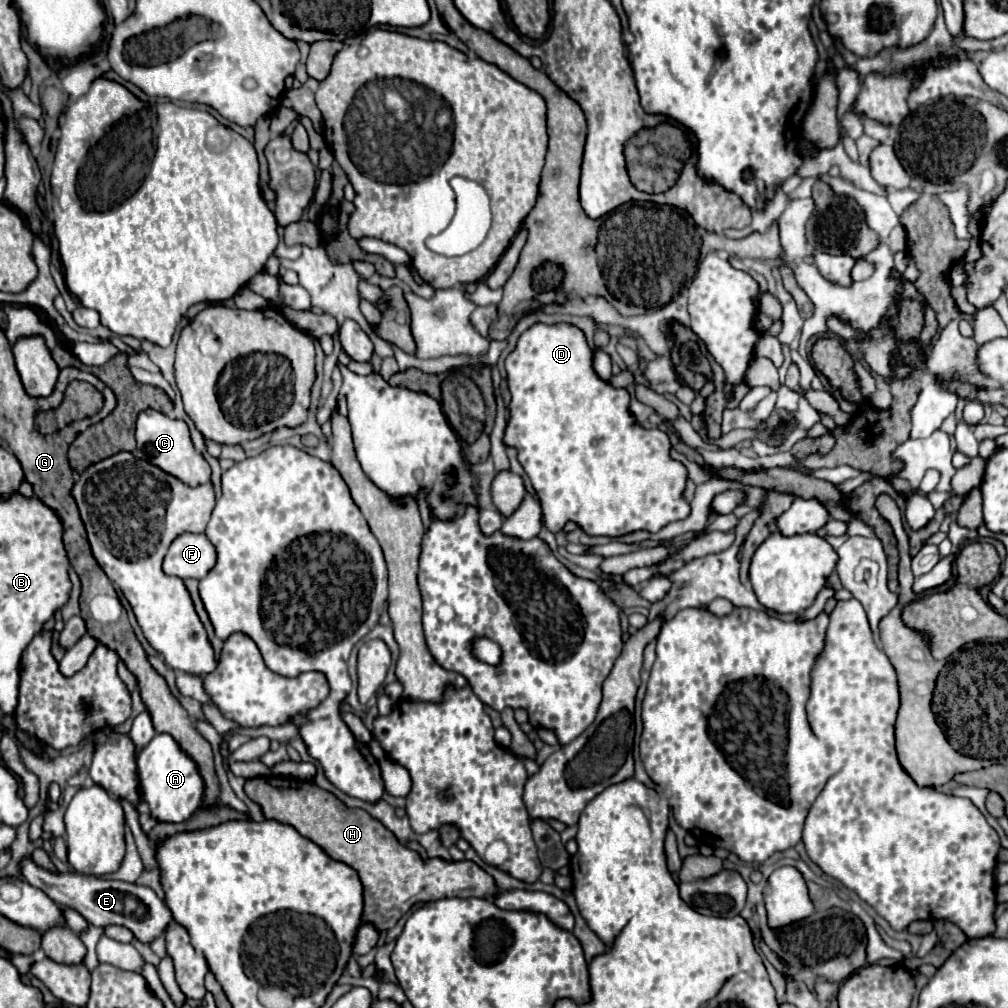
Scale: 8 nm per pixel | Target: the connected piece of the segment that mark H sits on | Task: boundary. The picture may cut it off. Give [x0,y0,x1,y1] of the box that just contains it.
[244,776,496,932]

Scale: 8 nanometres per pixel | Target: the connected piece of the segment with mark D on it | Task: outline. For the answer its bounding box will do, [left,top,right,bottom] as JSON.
[504,324,690,538]

